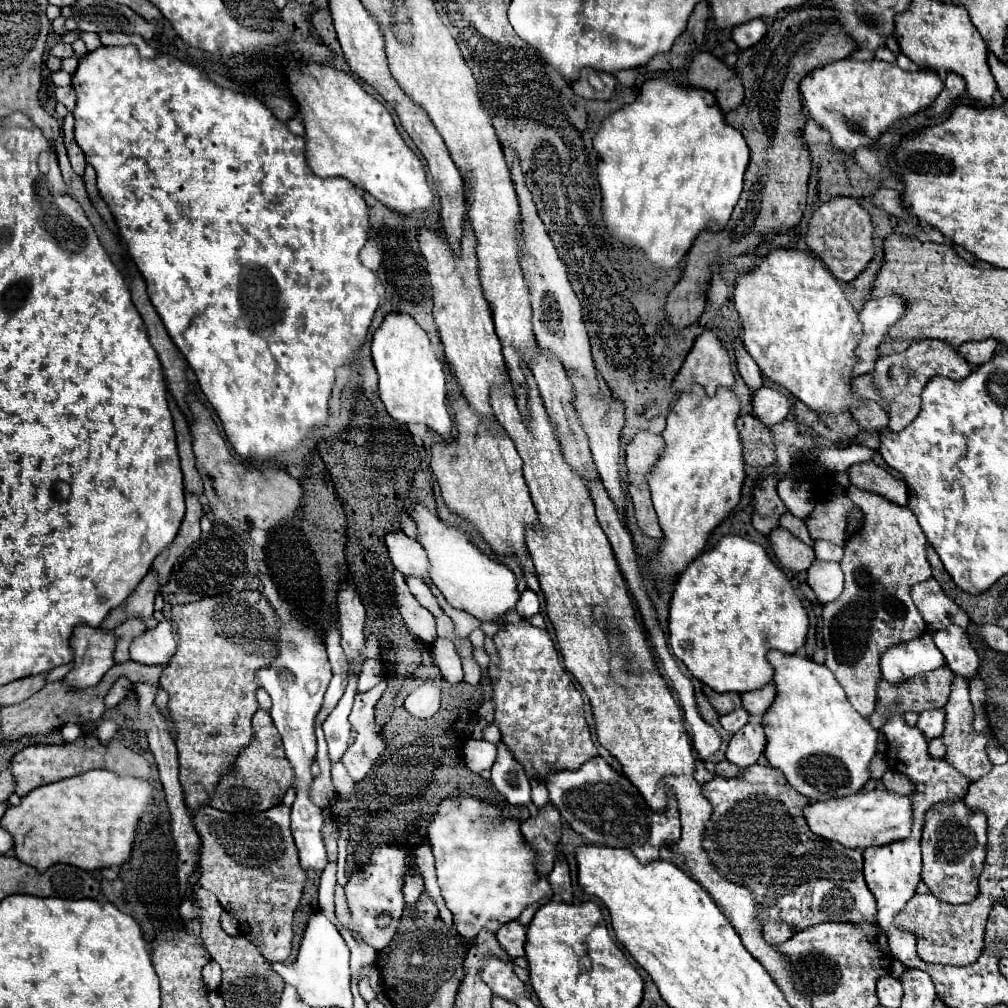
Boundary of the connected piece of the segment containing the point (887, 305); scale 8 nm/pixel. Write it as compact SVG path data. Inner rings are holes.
M882 297L882 299L872 299L864 305L860 311L860 321L864 325L864 335L862 341L856 347L856 367L852 369L852 375L866 375L874 369L874 361L880 357L878 355L878 345L886 339L888 327L894 325L902 313L904 313L906 303L900 301L900 297Z

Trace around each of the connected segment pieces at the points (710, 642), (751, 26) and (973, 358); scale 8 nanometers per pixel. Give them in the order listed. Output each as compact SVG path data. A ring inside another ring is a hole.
M726 535L718 541L718 545L712 549L712 551L704 551L700 553L690 565L688 569L678 577L676 585L674 585L674 593L672 593L672 601L670 601L670 647L672 647L672 653L688 667L690 675L696 677L698 681L702 681L704 685L708 685L710 689L714 689L716 693L746 693L746 691L754 691L754 689L760 689L768 683L772 683L772 677L774 677L774 669L772 665L766 661L766 653L770 649L780 649L784 653L796 653L804 647L804 641L806 641L806 633L808 633L808 615L800 603L800 599L796 597L790 581L786 579L786 575L768 559L766 551L758 545L758 543L752 543L748 539L742 539L738 535Z
M754 19L754 21L734 27L732 39L736 41L736 45L740 49L748 49L748 47L756 45L764 37L764 33L766 33L766 23L762 19Z
M984 339L984 341L980 341L980 343L976 343L976 341L972 341L972 343L962 343L960 347L958 347L958 353L972 365L972 367L978 367L978 365L982 365L984 361L990 361L992 359L992 355L994 355L994 351L996 351L996 345L998 345L998 341L996 339Z

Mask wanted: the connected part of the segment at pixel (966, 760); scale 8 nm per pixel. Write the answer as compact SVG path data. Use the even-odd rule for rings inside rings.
M956 675L954 685L952 685L952 693L950 693L950 699L948 699L944 711L946 711L946 727L944 727L944 733L942 733L942 741L946 745L946 757L944 759L950 765L954 765L954 769L964 773L964 777L968 777L970 783L974 783L992 769L992 763L986 755L986 747L990 743L988 735L972 733L974 711L972 711L972 703L970 703L970 697L968 697L968 679L966 677Z

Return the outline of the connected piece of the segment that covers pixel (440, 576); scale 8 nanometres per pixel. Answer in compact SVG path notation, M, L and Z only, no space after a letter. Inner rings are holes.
M414 503L414 511L410 513L416 523L418 535L416 541L424 547L430 563L430 577L434 585L440 589L444 599L460 611L474 615L480 621L494 621L498 617L506 617L514 611L520 593L514 573L508 565L498 563L496 559L482 553L470 539L470 535L460 529L446 525L436 513L432 513L424 503Z

